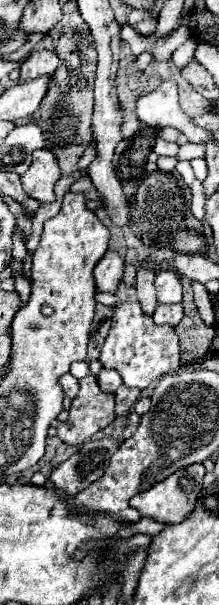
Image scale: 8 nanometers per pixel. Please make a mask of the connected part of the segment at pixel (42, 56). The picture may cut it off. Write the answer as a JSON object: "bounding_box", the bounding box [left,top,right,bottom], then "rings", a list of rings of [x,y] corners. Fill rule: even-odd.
{"bounding_box":[20,49,58,81],"rings":[[[38,49],[38,51],[32,51],[32,55],[20,67],[20,79],[22,81],[36,79],[40,75],[56,71],[56,67],[58,67],[58,55],[48,49]]]}

